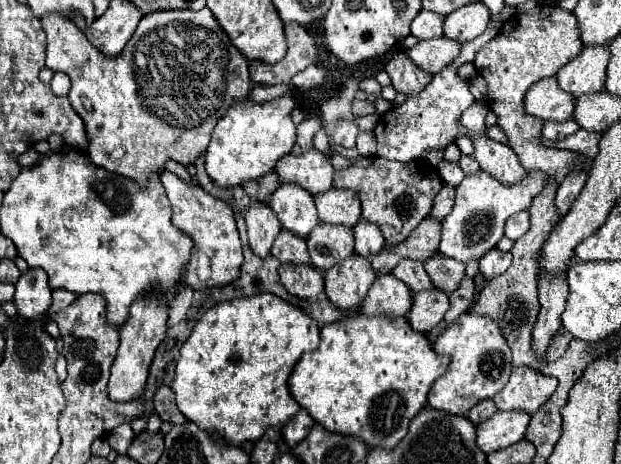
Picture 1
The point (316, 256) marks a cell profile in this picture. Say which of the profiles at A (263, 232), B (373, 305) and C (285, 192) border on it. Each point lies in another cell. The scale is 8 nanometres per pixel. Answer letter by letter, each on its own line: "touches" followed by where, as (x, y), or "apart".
A: apart
B: apart
C: touches (312, 230)

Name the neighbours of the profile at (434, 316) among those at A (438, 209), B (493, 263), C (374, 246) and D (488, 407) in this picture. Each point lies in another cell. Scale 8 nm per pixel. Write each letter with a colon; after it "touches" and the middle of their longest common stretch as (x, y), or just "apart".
A: apart
B: apart
C: apart
D: apart

